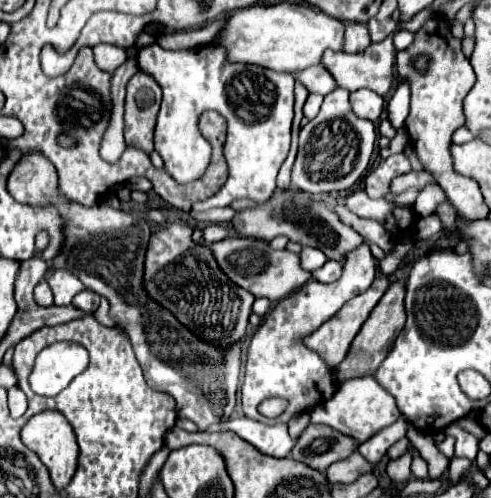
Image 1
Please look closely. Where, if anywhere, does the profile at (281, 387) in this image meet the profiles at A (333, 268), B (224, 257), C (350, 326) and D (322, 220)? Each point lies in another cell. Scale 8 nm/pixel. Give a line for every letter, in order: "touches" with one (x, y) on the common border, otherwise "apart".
A: touches (330, 282)
B: touches (292, 292)
C: touches (327, 320)
D: touches (353, 250)

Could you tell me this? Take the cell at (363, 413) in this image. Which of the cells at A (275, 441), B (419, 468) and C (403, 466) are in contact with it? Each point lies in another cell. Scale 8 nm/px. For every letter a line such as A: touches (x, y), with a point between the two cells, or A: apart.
A: apart
B: apart
C: apart

